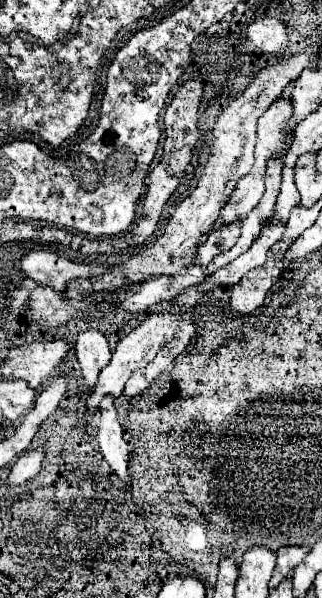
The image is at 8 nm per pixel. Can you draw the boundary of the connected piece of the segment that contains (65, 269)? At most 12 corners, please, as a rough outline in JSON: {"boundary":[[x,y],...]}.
{"boundary":[[30,252],[20,262],[24,278],[64,292],[92,266],[54,252]]}

